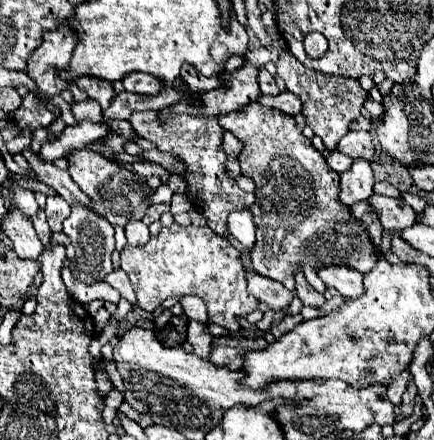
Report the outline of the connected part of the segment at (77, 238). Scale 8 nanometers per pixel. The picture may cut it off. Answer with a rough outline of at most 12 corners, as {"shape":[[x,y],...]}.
{"shape":[[71,208],[63,232],[75,246],[71,272],[93,284],[111,270],[113,226]]}

